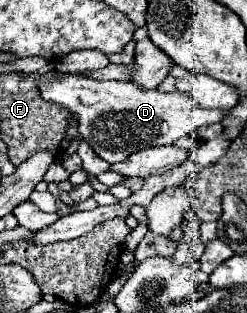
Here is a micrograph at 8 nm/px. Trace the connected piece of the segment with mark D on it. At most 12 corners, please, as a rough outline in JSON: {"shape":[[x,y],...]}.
{"shape":[[33,75],[109,163],[229,111],[127,81]]}

